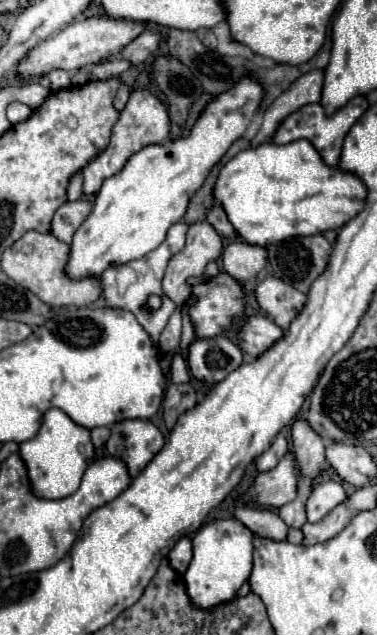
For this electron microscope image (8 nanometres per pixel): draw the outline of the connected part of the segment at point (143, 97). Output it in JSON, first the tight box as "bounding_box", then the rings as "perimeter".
{"bounding_box":[82,90,170,196],"perimeter":[[[134,90],[130,94],[128,104],[120,112],[118,122],[112,128],[112,140],[110,140],[108,148],[102,154],[98,154],[98,158],[94,158],[82,170],[82,174],[84,174],[84,194],[86,196],[94,196],[100,190],[102,182],[106,178],[118,174],[122,170],[122,166],[126,164],[126,160],[134,152],[138,152],[140,148],[144,148],[148,144],[162,144],[162,142],[166,142],[168,134],[170,134],[170,118],[168,118],[168,112],[166,112],[164,104],[154,94],[150,94],[148,90]]]}

